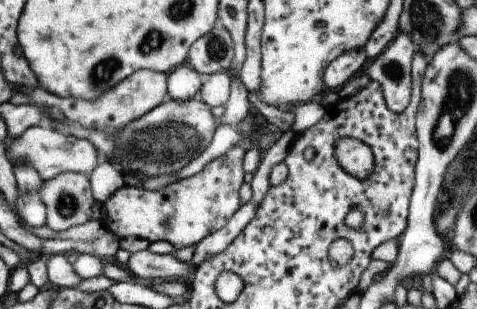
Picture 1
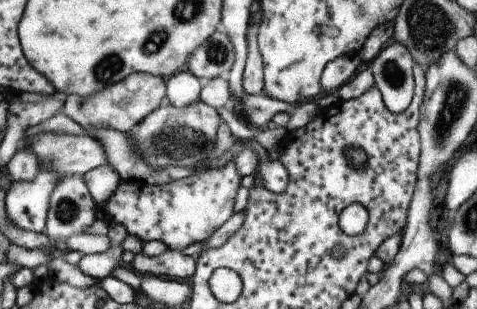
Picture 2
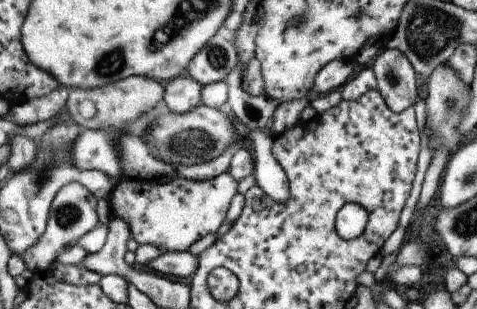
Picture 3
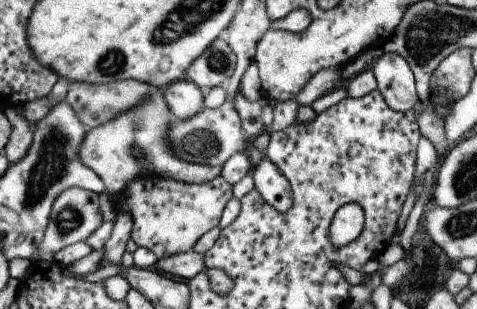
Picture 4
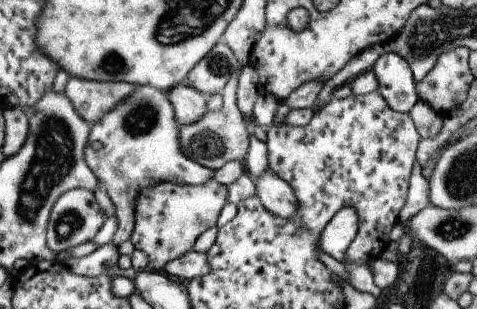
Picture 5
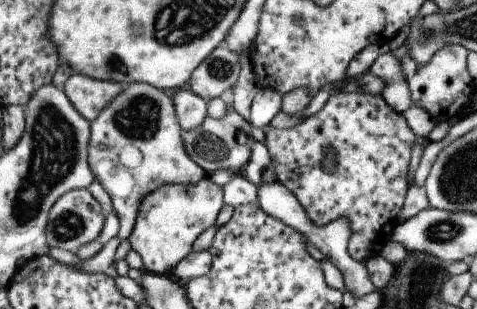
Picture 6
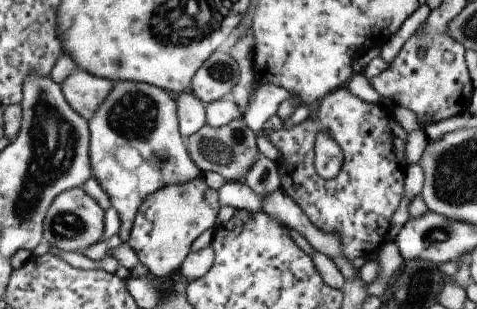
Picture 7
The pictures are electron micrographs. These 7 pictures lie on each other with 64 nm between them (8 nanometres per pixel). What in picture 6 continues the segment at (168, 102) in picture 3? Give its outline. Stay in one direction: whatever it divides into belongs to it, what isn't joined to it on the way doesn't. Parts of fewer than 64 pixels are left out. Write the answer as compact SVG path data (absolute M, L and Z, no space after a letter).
M187 88L173 92L171 100L173 100L173 108L175 108L175 116L181 132L187 132L187 130L197 132L197 126L201 126L203 120L207 118L207 100L201 100Z

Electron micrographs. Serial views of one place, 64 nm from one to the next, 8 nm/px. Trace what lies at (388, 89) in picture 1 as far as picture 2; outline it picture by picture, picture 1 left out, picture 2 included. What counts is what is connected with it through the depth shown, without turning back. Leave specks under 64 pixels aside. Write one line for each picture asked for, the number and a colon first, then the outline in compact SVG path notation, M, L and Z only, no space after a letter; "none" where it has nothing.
2: M389 42L367 68L383 96L383 104L393 114L401 114L411 106L415 94L413 66L409 50L401 42Z

